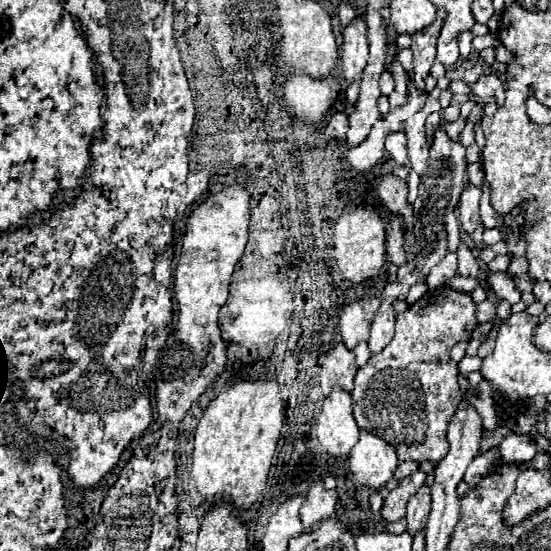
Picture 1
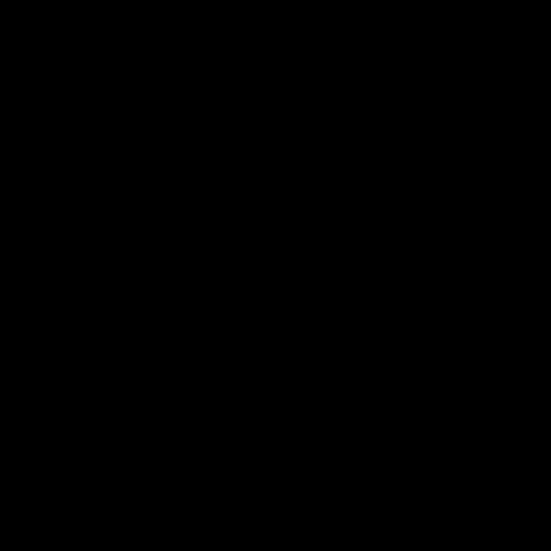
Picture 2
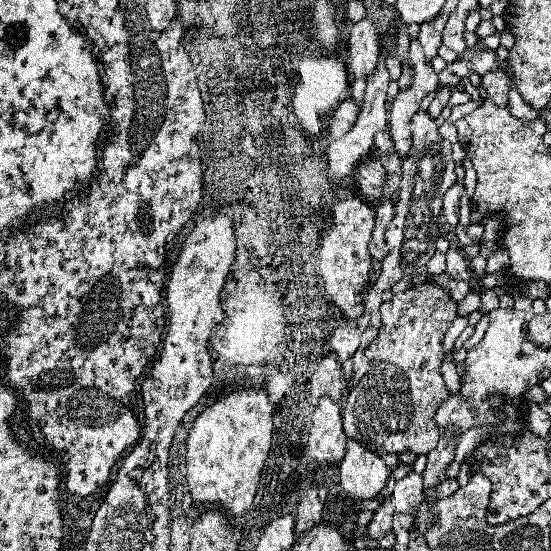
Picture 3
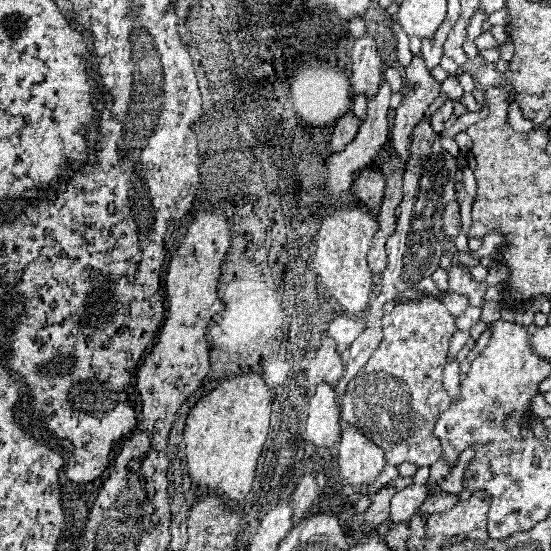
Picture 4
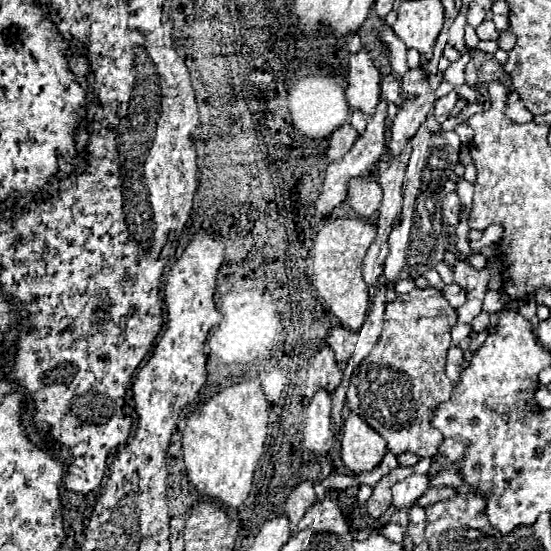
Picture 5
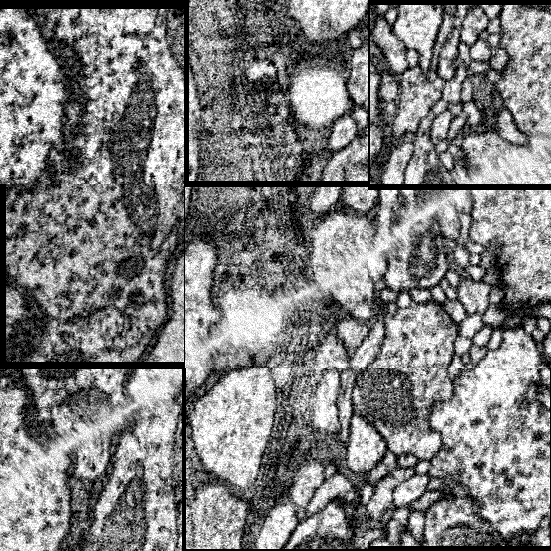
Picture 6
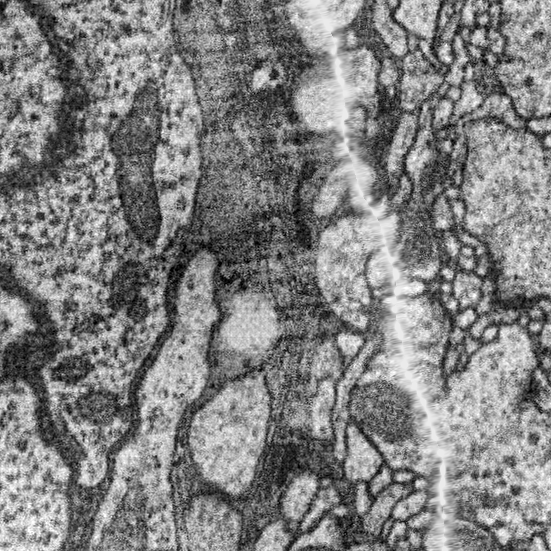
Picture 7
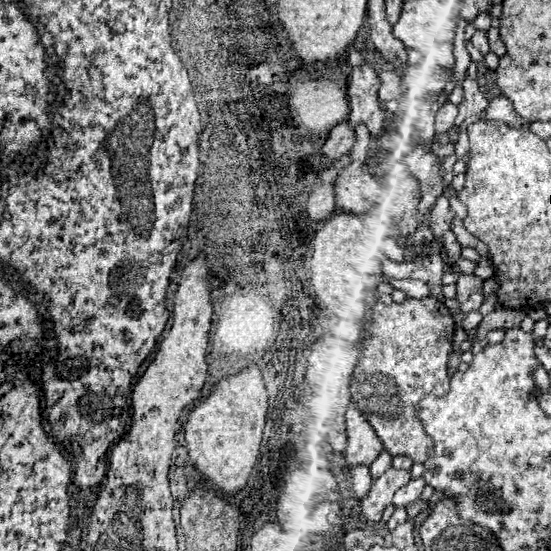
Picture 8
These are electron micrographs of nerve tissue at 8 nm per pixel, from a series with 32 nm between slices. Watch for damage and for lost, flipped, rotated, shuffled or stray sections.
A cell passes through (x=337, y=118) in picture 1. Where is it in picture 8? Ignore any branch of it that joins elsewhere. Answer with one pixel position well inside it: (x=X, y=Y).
(x=342, y=139)

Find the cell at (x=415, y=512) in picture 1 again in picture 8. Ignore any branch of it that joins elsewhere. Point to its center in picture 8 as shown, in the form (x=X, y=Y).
(x=405, y=497)

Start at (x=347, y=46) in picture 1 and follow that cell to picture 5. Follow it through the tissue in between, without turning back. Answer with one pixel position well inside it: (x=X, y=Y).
(x=363, y=94)

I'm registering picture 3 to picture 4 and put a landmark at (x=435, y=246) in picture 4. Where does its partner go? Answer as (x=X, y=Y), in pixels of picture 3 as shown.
(x=433, y=235)

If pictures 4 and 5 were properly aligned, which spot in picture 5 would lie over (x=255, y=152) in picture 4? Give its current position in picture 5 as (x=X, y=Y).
(x=253, y=162)

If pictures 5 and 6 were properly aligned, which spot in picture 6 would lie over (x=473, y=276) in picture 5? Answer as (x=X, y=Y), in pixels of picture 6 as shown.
(x=475, y=288)

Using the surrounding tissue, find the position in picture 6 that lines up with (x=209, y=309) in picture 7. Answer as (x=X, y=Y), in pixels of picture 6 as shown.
(x=203, y=308)

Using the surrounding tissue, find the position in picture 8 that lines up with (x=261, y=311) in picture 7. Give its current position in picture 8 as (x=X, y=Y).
(x=257, y=310)

